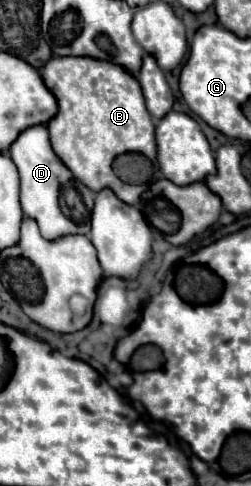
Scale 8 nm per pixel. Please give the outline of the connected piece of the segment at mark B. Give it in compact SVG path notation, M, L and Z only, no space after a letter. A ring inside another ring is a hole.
M53 57L41 67L41 77L59 101L57 115L47 123L57 157L91 191L109 187L121 201L137 203L148 185L123 183L113 173L111 163L119 153L129 151L143 153L145 157L155 155L155 127L145 109L139 81L117 63L89 57Z

